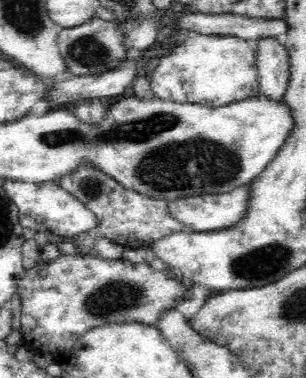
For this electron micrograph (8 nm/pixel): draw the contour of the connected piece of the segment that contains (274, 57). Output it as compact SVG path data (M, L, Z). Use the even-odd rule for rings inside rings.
M261 39L254 43L258 68L258 87L260 96L274 104L283 103L290 81L290 58L284 44L279 45L273 39Z

